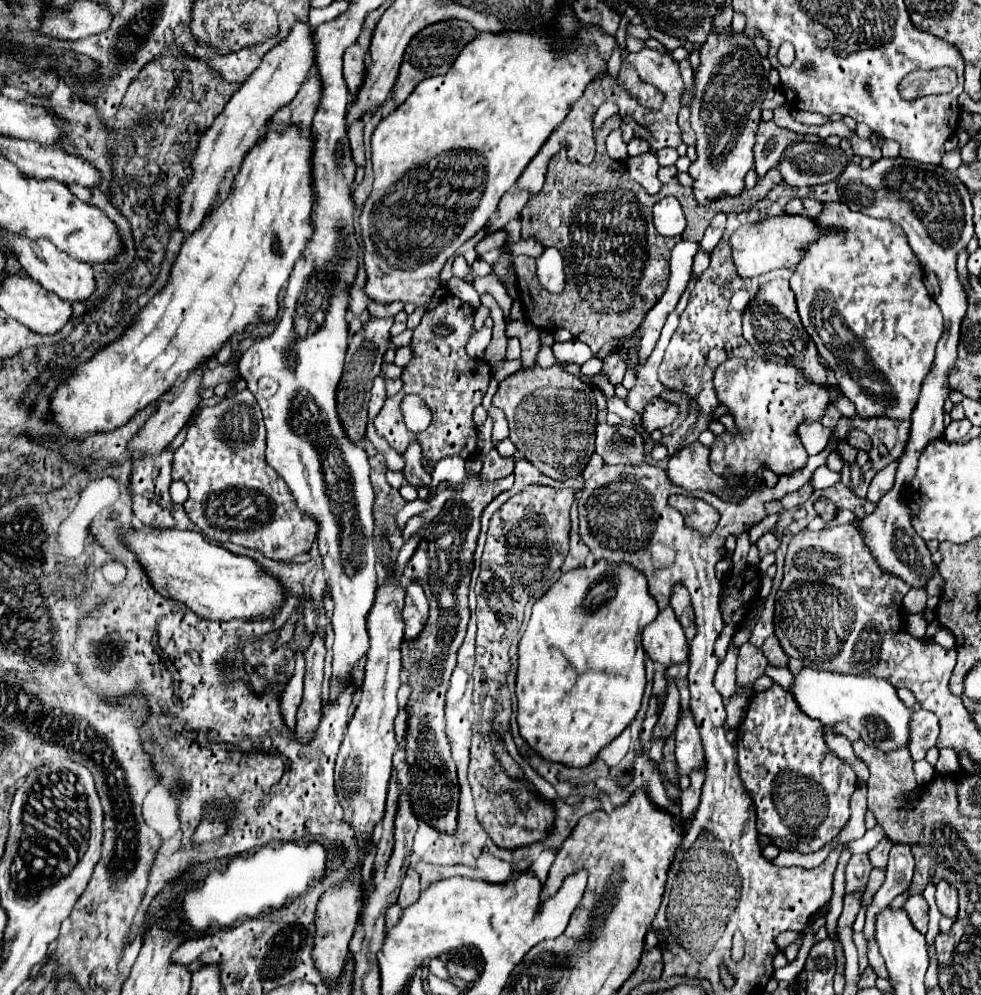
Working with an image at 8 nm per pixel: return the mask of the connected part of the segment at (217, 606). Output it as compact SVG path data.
M131 529L123 533L123 543L135 553L151 587L159 595L187 605L203 619L229 621L271 615L285 601L279 581L267 575L253 559L233 555L203 539L201 533L179 529Z

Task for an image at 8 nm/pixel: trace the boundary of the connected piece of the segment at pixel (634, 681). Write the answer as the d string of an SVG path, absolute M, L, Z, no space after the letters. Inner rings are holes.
M595 563L591 569L575 569L575 571L567 571L561 575L561 579L533 605L531 611L531 619L529 625L519 641L519 649L517 649L517 723L519 723L519 733L521 737L529 743L529 747L543 757L545 761L553 761L553 763L561 763L567 767L587 767L597 753L607 747L637 715L639 707L641 707L641 699L643 699L643 691L645 691L645 651L639 643L639 635L643 631L643 627L647 623L651 623L657 617L659 609L655 607L655 601L651 599L649 591L647 591L647 579L639 573L633 571L633 567L623 567L623 565L615 565L611 567L609 563Z

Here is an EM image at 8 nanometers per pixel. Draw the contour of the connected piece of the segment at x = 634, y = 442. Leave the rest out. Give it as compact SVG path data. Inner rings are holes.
M597 423L595 437L597 453L605 463L643 463L647 455L643 439L633 427L611 427L607 423Z

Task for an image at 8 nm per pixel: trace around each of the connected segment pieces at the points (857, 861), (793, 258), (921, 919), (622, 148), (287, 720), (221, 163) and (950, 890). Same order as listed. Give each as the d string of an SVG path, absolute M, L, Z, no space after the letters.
M868 854L852 855L845 872L846 894L859 893L861 899L872 869L873 866L869 861Z
M779 215L779 217L767 217L753 225L743 225L737 229L731 239L731 259L737 267L739 277L759 277L771 269L787 267L793 269L799 259L803 259L803 247L811 243L811 239L819 237L819 227L815 227L815 221L801 215Z
M913 895L905 901L903 909L907 911L913 927L919 931L919 933L927 933L927 901L923 899L923 895Z
M615 129L615 131L609 133L609 137L607 137L607 153L609 153L609 157L615 159L615 161L617 161L617 159L619 159L619 161L625 161L625 159L627 159L627 145L623 143L619 129Z
M295 649L295 673L289 679L289 683L281 695L281 717L289 731L295 729L295 715L297 715L297 707L299 707L301 695L303 695L303 675L305 675L303 651Z
M297 23L293 31L287 35L285 41L281 41L275 49L271 49L261 65L253 71L253 75L235 91L231 101L225 105L225 109L219 113L219 117L213 121L213 125L203 133L199 139L199 145L195 149L195 155L191 159L191 181L183 185L183 191L179 193L179 229L185 235L195 233L205 217L211 213L217 199L227 199L229 187L239 173L239 165L249 149L257 145L257 141L263 137L267 129L267 119L287 105L295 93L299 91L303 79L307 77L309 69L315 61L315 47L311 29L307 23Z
M939 883L935 897L937 897L937 907L939 907L941 915L955 919L957 917L957 893L955 893L955 887L951 887L949 883Z

